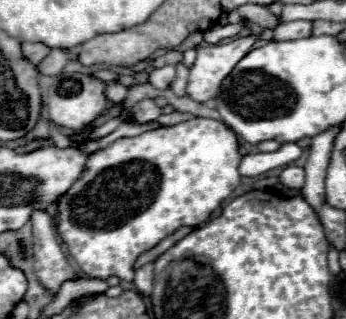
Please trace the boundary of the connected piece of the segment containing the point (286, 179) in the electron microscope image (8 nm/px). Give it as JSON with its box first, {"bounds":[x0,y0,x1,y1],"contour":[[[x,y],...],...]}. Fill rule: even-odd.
{"bounds":[280,165,304,189],"contour":[[[296,165],[284,167],[284,171],[280,173],[280,183],[290,189],[300,189],[304,185],[304,169]]]}

